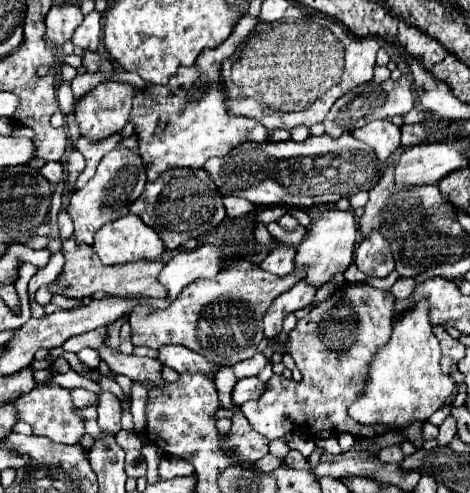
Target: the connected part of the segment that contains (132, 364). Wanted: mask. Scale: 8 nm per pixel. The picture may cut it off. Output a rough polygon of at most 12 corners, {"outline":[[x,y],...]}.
{"outline":[[104,342],[98,348],[112,372],[134,382],[164,384],[156,358],[122,354]]}

